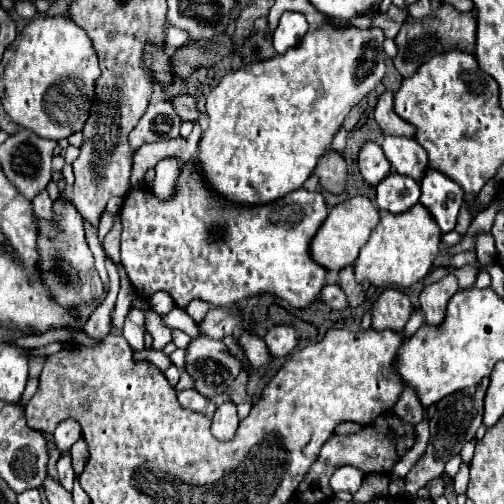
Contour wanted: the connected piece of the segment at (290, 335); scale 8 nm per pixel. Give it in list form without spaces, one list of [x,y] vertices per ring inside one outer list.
[[[274,326],[264,336],[264,342],[272,358],[284,358],[296,346],[296,332],[290,326]]]

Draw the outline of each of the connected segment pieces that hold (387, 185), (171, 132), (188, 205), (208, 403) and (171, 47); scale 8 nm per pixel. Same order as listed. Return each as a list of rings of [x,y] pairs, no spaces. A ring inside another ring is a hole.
[[[396,172],[388,174],[376,186],[376,206],[390,214],[402,214],[410,210],[420,198],[420,184],[408,176]]]
[[[170,100],[150,102],[144,116],[140,118],[138,126],[130,132],[130,146],[132,146],[132,150],[138,150],[146,142],[178,138],[180,124],[182,122],[180,122],[178,114],[174,112]]]
[[[192,158],[180,166],[176,192],[170,200],[160,200],[146,186],[132,188],[120,208],[122,220],[122,246],[120,262],[138,294],[148,300],[158,290],[168,292],[178,308],[186,308],[190,300],[198,298],[212,306],[232,306],[254,294],[270,292],[290,306],[304,308],[318,300],[320,286],[326,284],[326,270],[316,266],[308,256],[308,244],[324,222],[328,208],[320,192],[308,192],[304,188],[294,190],[274,202],[260,206],[238,206],[222,198],[200,172],[198,162]]]
[[[194,388],[192,390],[182,390],[178,392],[178,402],[184,406],[184,408],[192,408],[194,412],[204,412],[206,416],[212,416],[214,410],[216,410],[216,404],[208,398],[204,398],[200,392],[196,392]]]
[[[169,27],[166,30],[164,40],[164,51],[168,56],[172,56],[180,46],[184,46],[188,42],[188,32],[184,32],[176,27]]]

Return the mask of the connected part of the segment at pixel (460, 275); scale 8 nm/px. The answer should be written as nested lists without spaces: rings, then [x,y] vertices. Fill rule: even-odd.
[[[462,266],[462,268],[458,268],[458,270],[454,270],[454,276],[458,278],[458,284],[460,284],[460,288],[470,288],[470,286],[474,286],[474,282],[476,282],[476,276],[478,276],[478,270],[474,268],[474,266]]]

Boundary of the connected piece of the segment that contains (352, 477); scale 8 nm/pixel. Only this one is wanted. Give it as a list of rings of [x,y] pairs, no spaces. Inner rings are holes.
[[[344,466],[332,474],[330,485],[334,493],[344,491],[353,494],[360,488],[362,478],[364,478],[364,472],[352,466]]]

